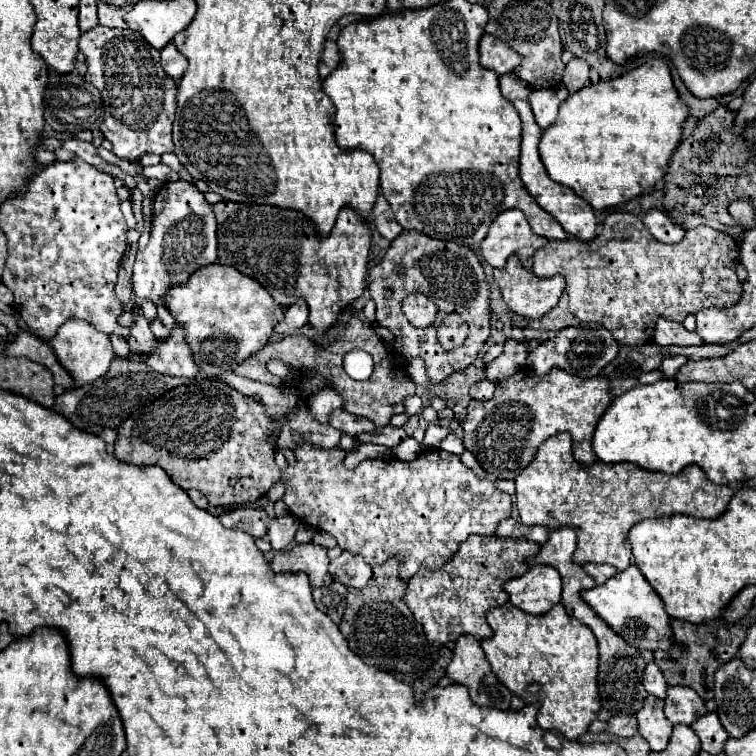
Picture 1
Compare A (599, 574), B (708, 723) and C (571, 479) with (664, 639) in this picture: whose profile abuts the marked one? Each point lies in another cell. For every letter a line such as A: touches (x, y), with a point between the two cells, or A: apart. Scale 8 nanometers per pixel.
A: touches (608, 579)
B: apart
C: touches (626, 567)

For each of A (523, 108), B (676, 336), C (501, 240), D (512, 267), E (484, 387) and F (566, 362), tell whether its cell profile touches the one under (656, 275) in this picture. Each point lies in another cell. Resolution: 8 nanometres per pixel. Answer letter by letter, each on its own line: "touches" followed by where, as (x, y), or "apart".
A: touches (584, 241)
B: touches (665, 319)
C: touches (534, 253)
D: touches (551, 277)
E: apart
F: touches (603, 327)

